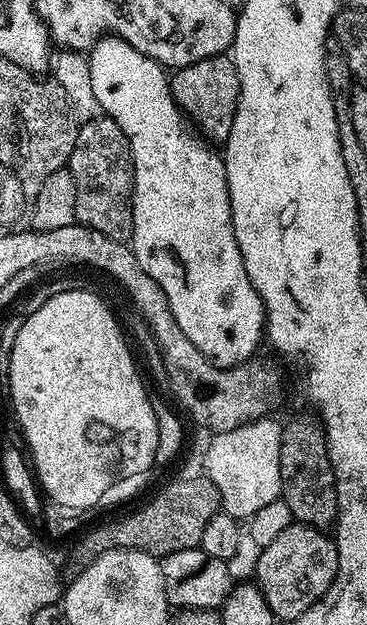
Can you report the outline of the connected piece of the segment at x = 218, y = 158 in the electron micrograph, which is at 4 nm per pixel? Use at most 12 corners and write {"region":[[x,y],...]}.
{"region":[[122,38],[91,88],[133,164],[133,255],[214,366],[263,342],[225,159]]}

